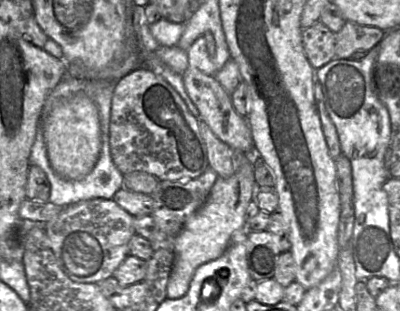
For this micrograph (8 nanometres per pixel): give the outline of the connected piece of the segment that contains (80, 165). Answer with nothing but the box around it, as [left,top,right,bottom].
[44,94,102,180]

